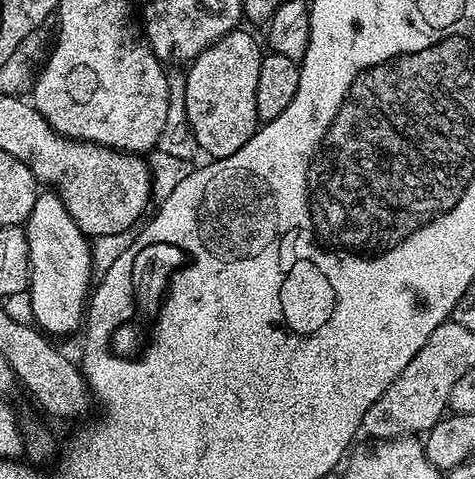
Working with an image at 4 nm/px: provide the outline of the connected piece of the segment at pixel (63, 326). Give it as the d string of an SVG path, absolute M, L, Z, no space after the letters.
M54 192L40 193L25 229L31 260L29 293L34 325L51 336L71 334L84 325L85 307L93 289L92 243L77 228L73 216L69 216L65 204Z

